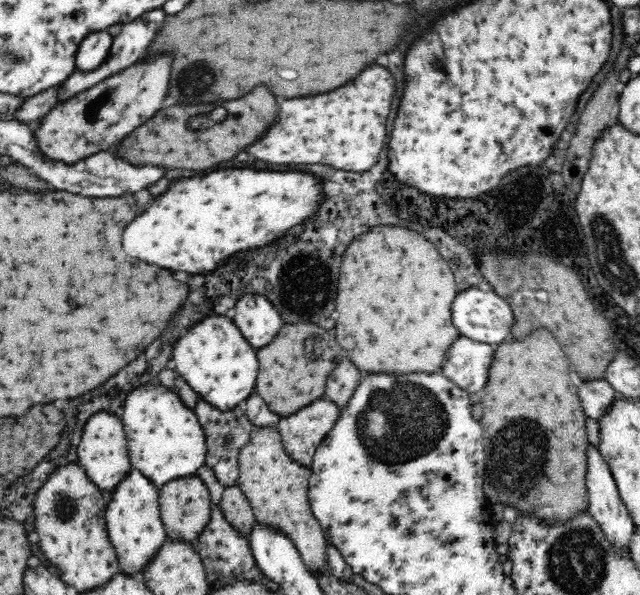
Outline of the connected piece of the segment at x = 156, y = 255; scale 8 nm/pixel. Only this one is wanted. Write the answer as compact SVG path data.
M247 168L219 170L203 178L181 178L175 182L167 194L159 196L147 212L143 212L135 222L131 222L123 234L123 248L129 256L143 262L157 264L169 270L181 270L189 274L215 272L239 250L261 248L279 240L287 230L303 224L307 218L315 216L319 204L323 202L323 186L319 178L303 172L259 172Z

